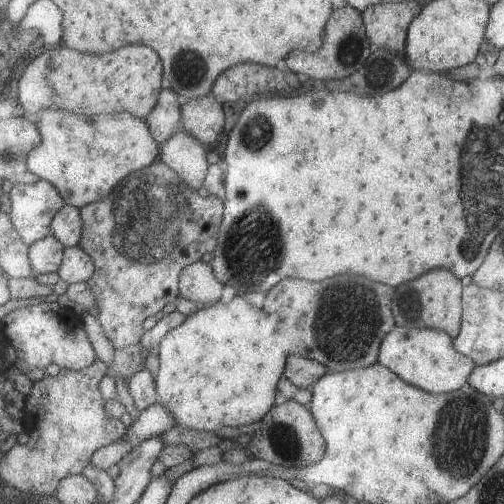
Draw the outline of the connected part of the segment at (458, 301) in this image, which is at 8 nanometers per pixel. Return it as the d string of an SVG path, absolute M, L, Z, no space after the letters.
M432 270L424 276L395 288L396 300L392 302L395 324L399 326L430 327L446 332L453 340L460 334L462 325L462 292L464 286L450 270Z

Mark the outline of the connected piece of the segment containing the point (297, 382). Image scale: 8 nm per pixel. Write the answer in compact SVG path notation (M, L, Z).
M290 355L283 376L286 376L296 387L312 388L327 373L329 370L320 362L299 355Z

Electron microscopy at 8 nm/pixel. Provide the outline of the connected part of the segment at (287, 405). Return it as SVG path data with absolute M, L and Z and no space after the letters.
M286 400L281 405L274 404L264 418L262 426L254 432L246 452L256 459L263 459L283 468L300 468L320 462L326 453L326 444L312 414L302 404Z

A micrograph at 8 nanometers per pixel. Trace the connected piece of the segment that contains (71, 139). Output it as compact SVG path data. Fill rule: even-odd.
M44 110L40 114L38 128L42 130L42 146L30 154L29 168L42 179L47 179L62 192L67 205L78 209L98 202L100 197L108 196L130 174L151 166L159 160L160 145L154 139L144 119L132 114L104 114L104 116L76 116L62 110Z

